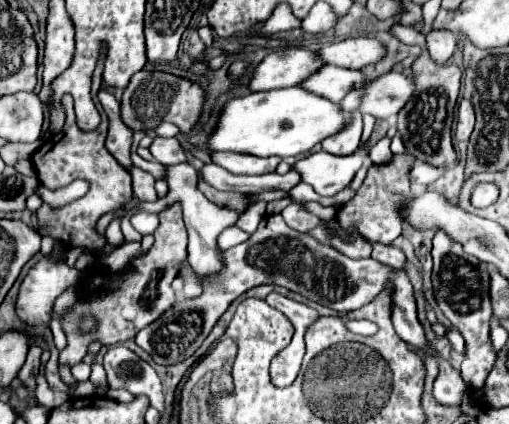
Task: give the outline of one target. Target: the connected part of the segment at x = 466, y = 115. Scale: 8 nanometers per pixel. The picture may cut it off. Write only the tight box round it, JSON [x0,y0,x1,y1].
[456,100,474,140]

